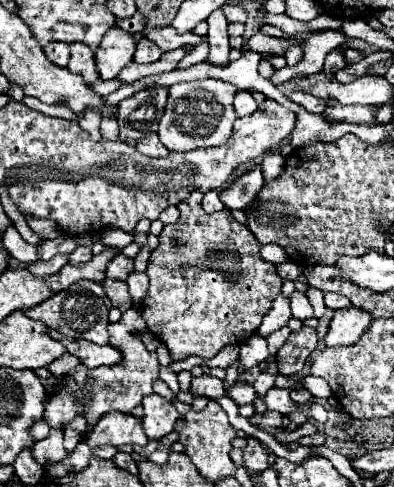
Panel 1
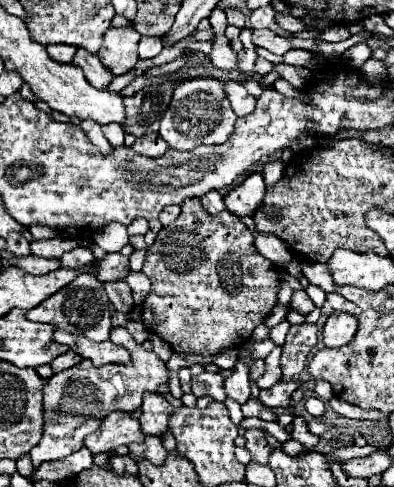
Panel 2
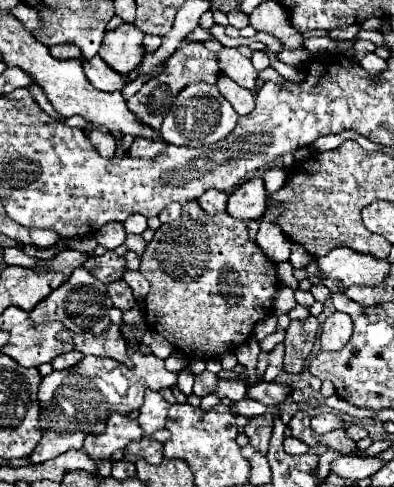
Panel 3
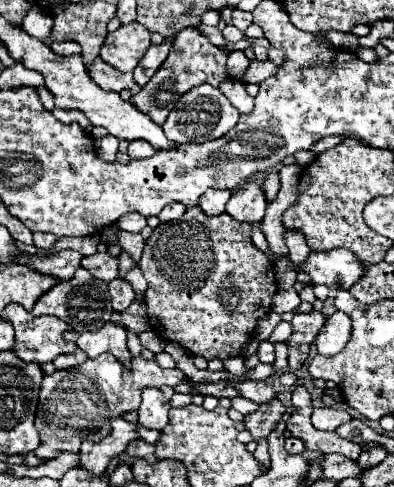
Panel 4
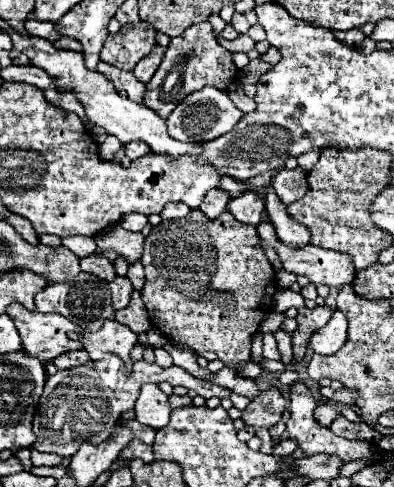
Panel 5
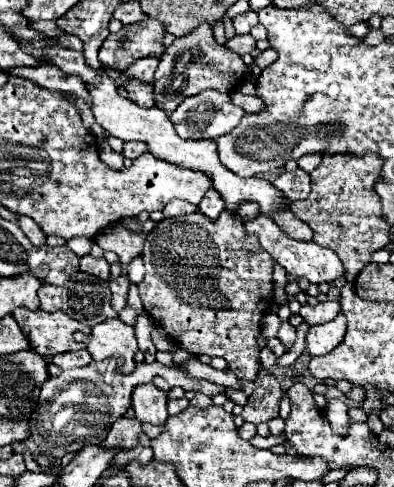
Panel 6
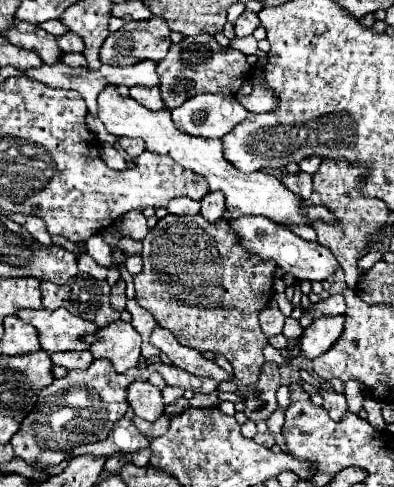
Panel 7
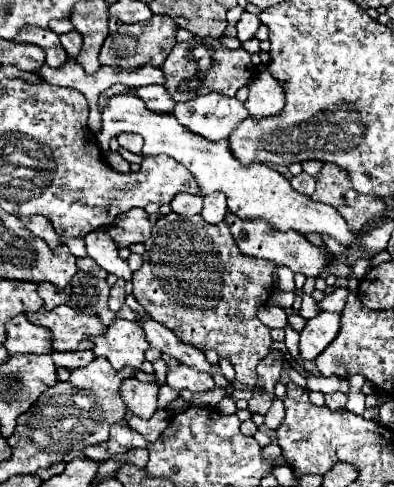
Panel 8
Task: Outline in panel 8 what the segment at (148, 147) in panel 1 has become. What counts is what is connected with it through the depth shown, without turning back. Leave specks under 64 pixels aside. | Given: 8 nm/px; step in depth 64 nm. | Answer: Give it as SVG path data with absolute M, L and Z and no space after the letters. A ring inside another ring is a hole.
M122 132L120 136L116 136L116 140L120 142L122 148L126 148L126 150L130 150L134 154L140 154L140 150L142 150L142 138L132 134L132 132Z

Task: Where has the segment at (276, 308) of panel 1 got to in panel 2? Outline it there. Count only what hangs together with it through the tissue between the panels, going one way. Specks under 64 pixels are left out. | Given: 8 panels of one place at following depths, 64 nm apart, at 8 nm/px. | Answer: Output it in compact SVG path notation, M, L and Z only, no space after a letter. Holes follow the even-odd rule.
M274 306L274 310L268 314L268 318L264 320L264 324L266 326L276 326L280 320L284 320L286 318L286 314L288 314L288 308L284 308L284 306Z

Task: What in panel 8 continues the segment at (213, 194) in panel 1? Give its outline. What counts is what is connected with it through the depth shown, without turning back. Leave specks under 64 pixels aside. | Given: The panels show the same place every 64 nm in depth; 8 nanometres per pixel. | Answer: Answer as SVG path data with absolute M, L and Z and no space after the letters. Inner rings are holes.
M216 192L216 194L210 194L210 196L204 196L204 208L202 208L202 218L208 222L208 224L220 224L228 214L228 208L226 208L226 196L222 192Z

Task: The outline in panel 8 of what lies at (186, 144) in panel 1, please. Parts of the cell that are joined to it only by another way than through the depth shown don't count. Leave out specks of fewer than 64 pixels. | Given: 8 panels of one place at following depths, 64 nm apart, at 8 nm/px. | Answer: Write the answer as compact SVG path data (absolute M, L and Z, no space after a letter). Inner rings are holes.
M204 94L174 106L174 116L188 130L204 136L206 140L226 140L236 126L248 118L248 110L236 98L224 94Z

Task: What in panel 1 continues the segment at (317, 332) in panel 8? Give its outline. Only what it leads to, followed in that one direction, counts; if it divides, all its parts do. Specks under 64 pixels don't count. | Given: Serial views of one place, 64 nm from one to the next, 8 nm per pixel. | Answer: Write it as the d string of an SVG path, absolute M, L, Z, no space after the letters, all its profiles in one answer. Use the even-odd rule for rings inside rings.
M344 308L336 310L334 318L328 326L328 334L324 338L326 346L350 346L354 344L364 330L368 330L370 314L360 308Z

